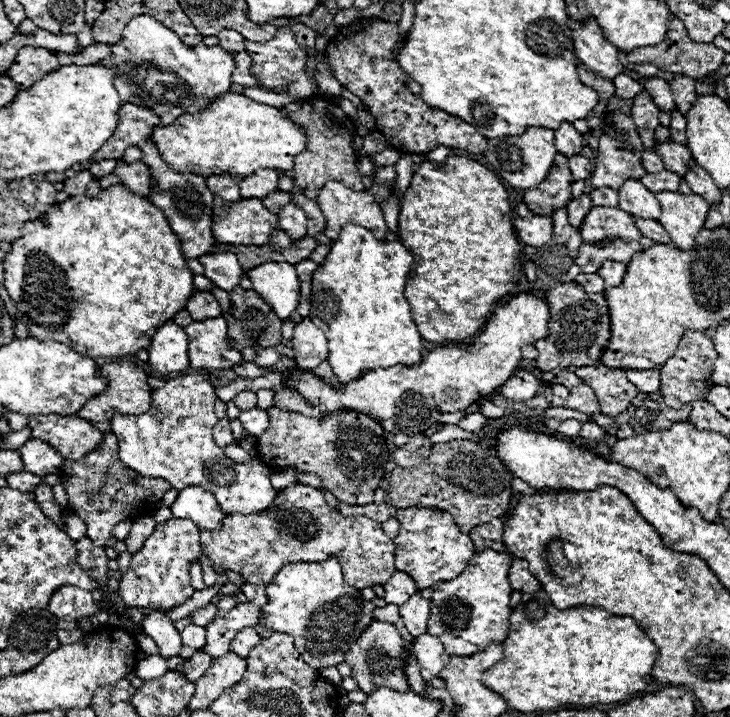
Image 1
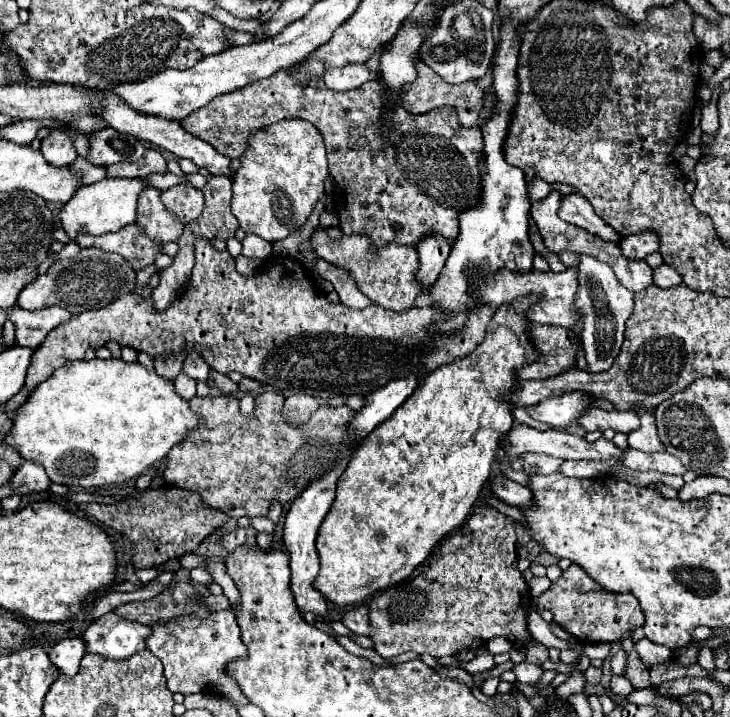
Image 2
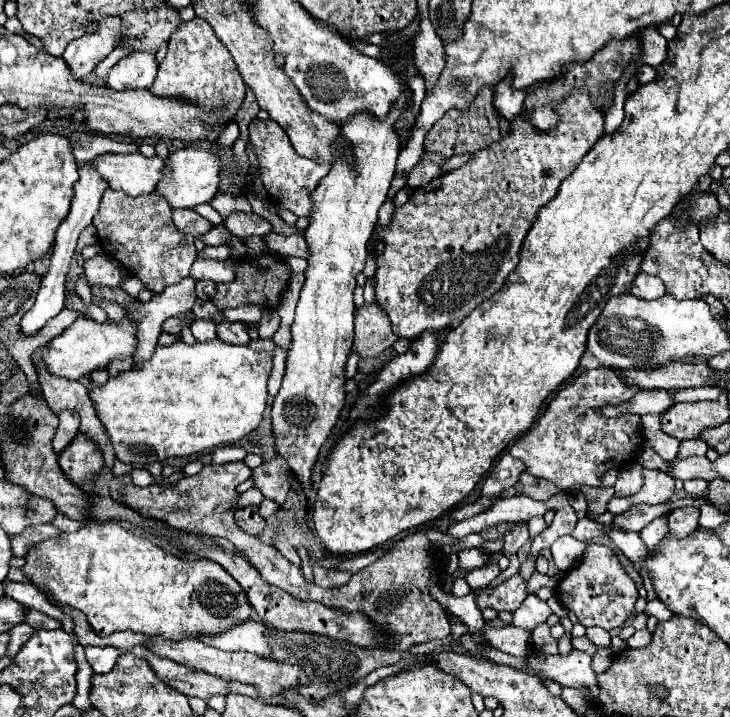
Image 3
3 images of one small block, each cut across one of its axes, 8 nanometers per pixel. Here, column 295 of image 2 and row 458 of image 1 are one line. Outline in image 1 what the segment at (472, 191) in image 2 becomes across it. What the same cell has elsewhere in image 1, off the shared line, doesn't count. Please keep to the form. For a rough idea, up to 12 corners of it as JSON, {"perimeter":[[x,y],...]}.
{"perimeter":[[118,440],[66,460],[68,508],[104,546],[172,486],[118,458]]}

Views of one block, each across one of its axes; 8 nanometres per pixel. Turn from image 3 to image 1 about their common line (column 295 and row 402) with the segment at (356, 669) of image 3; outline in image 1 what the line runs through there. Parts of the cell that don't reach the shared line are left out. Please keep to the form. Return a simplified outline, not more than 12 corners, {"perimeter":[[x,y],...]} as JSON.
{"perimeter":[[640,392],[626,410],[636,434],[662,432],[688,420],[690,404],[674,410],[660,394]]}

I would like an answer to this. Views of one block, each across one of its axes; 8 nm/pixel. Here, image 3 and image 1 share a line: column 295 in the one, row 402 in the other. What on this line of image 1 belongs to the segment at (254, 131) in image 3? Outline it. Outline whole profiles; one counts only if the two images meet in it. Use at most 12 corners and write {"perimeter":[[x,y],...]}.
{"perimeter":[[188,374],[150,408],[114,416],[120,460],[146,478],[212,492],[258,514],[268,468],[234,464],[212,438],[214,386]]}

